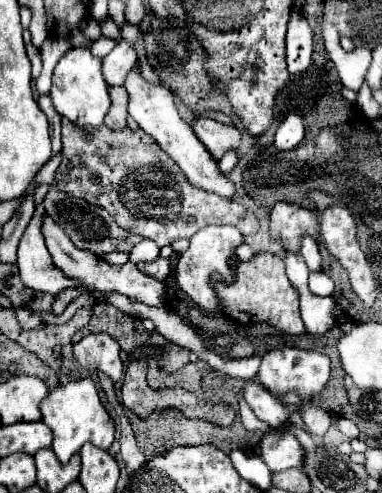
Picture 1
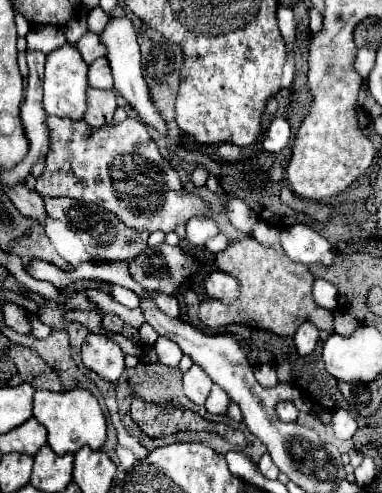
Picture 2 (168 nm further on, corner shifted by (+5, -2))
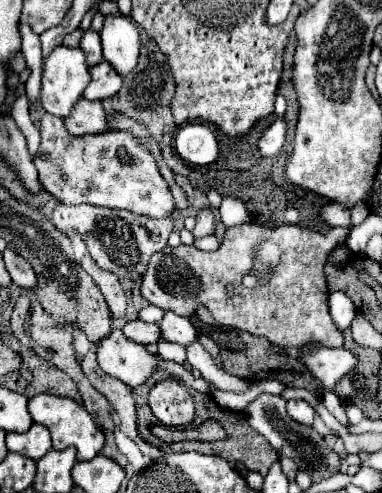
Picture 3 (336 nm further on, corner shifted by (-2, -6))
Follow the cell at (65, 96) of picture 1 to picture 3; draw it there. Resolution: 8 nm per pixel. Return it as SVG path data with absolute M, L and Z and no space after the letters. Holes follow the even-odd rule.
M56 46L44 58L44 64L42 64L42 98L40 98L40 104L44 106L44 110L48 114L64 118L64 116L68 116L72 112L74 104L82 96L88 82L90 82L90 72L88 72L88 64L84 60L82 50L80 48Z

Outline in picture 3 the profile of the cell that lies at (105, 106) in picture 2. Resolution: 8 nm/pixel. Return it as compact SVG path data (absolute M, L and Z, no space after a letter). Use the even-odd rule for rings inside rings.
M80 98L72 116L64 118L64 126L72 136L98 134L106 128L106 112L100 102L90 102Z

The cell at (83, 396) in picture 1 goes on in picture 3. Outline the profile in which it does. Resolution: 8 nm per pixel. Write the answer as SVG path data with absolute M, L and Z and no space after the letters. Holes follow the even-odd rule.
M40 394L40 396L30 398L28 412L36 424L42 424L50 430L54 450L64 450L68 446L76 446L78 460L92 460L100 452L100 448L104 446L104 434L98 430L94 418L78 402L72 402L72 400L62 398L62 396Z

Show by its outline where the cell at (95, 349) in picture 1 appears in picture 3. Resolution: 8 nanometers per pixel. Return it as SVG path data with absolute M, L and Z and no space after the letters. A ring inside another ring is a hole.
M114 328L110 336L106 336L100 344L98 344L98 364L100 368L114 376L120 378L122 382L126 382L130 388L136 388L140 384L144 384L158 368L158 354L150 354L142 344L136 344L132 340L128 340L120 328Z

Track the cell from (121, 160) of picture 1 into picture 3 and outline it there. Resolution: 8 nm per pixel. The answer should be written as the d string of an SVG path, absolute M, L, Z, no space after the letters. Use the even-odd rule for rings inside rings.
M44 114L42 144L34 158L42 186L64 204L122 208L134 214L162 218L174 212L174 200L152 154L130 132L72 136L58 116Z

